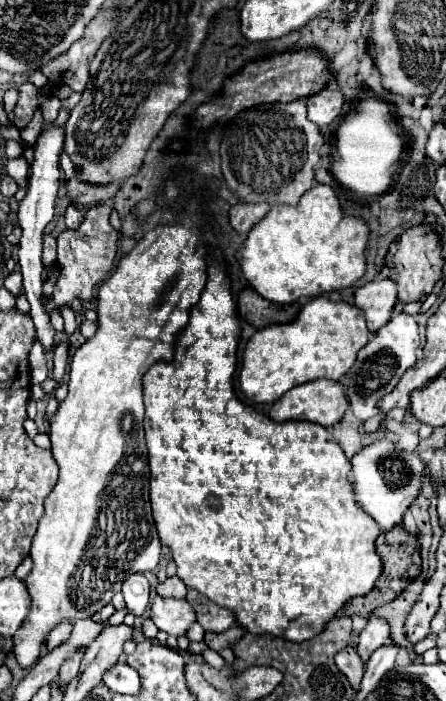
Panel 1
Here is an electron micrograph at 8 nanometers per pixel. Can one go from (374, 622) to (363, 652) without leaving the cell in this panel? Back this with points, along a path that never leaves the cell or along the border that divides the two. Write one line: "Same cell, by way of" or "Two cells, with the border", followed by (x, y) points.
Same cell, by way of (375, 641)

